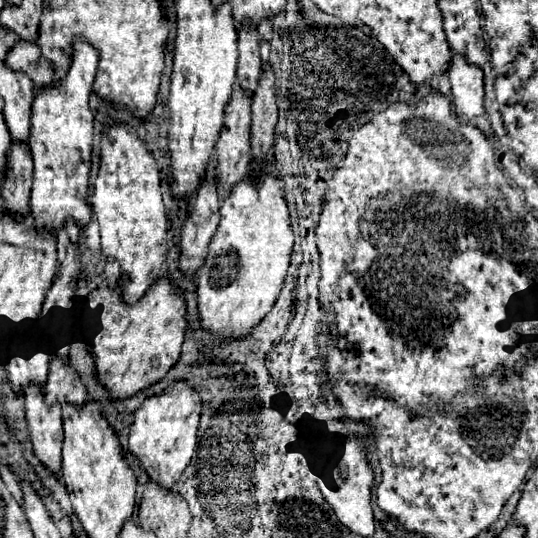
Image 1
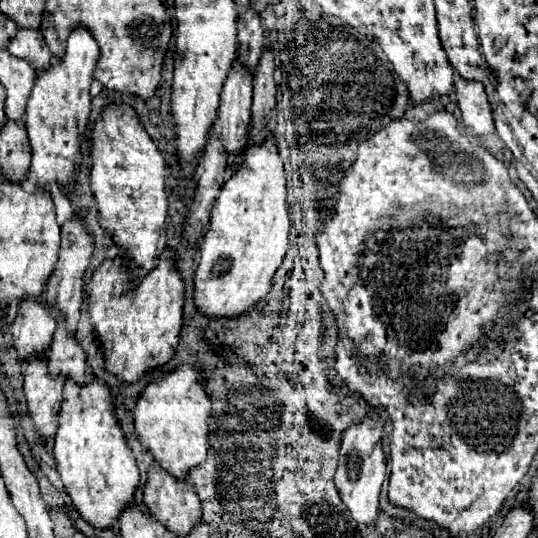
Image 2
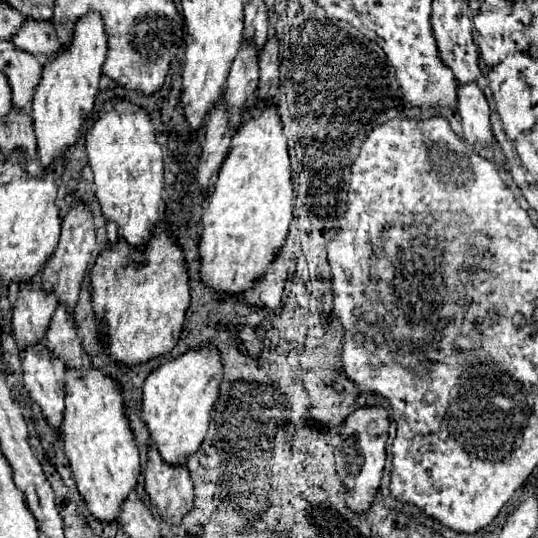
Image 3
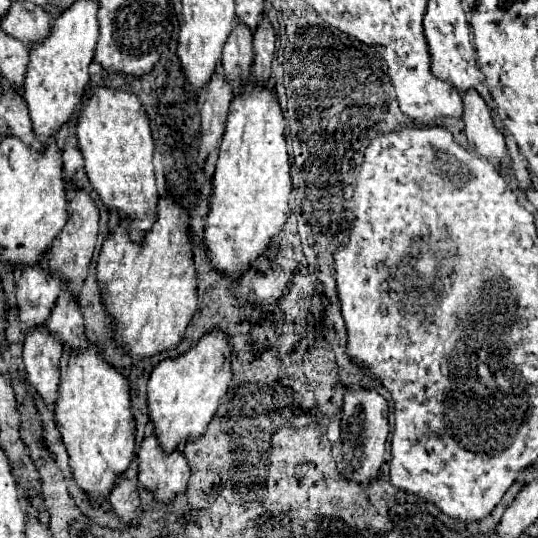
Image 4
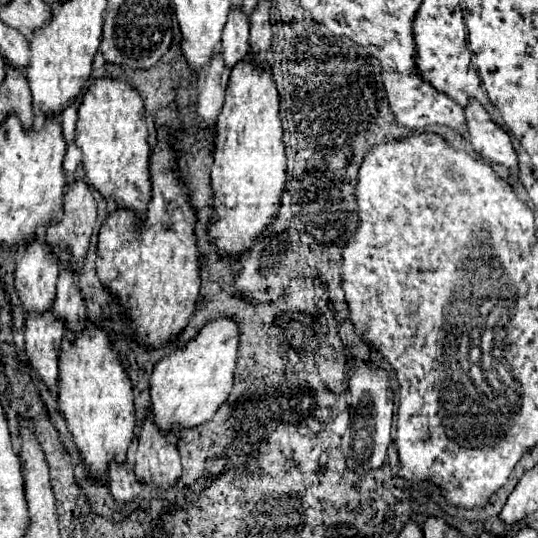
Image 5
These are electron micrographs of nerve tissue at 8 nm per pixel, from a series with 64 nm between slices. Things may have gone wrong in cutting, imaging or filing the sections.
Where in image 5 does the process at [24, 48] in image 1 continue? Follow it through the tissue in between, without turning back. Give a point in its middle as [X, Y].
[27, 12]

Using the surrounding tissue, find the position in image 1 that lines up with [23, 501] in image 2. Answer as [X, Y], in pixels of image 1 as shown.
[34, 513]

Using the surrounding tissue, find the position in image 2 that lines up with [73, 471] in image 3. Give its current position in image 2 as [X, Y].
[62, 462]

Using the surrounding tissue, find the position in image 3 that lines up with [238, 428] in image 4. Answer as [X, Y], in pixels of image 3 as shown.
[238, 426]

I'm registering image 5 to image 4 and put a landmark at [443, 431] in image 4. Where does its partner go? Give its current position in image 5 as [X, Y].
[442, 430]

